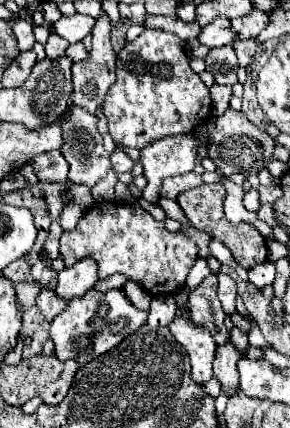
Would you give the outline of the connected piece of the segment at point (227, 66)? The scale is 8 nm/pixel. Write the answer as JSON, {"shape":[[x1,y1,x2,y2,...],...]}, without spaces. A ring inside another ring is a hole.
{"shape":[[225,45,219,49,211,49,205,57,205,71,209,71,215,77,215,83,219,85,235,85,237,83,237,55,233,45]]}

